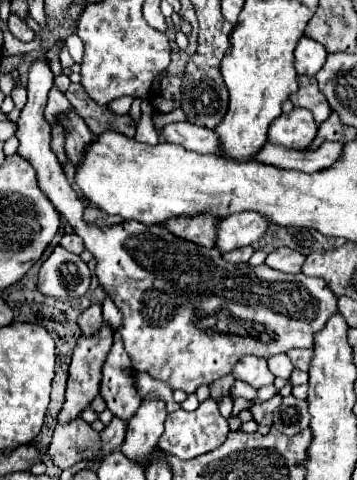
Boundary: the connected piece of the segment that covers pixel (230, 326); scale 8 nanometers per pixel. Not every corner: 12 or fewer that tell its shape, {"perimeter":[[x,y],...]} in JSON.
{"perimeter":[[34,61],[18,153],[94,255],[134,369],[194,393],[312,347],[322,279],[84,221]]}

